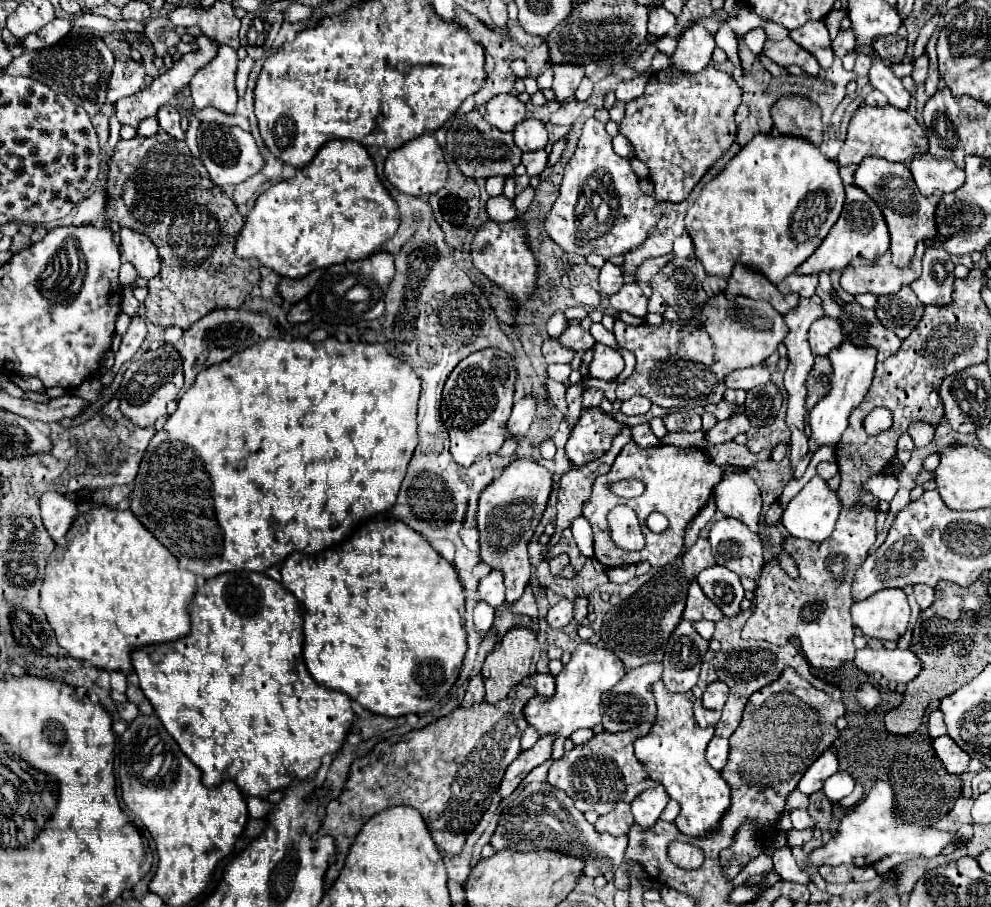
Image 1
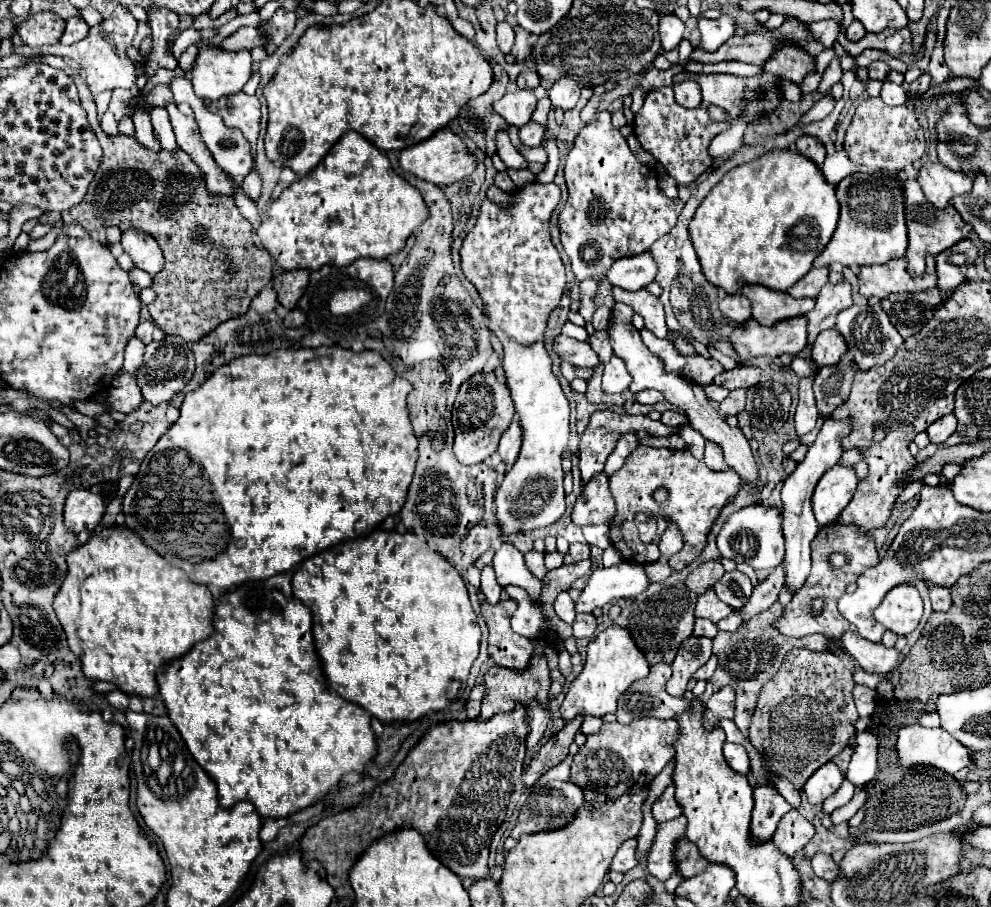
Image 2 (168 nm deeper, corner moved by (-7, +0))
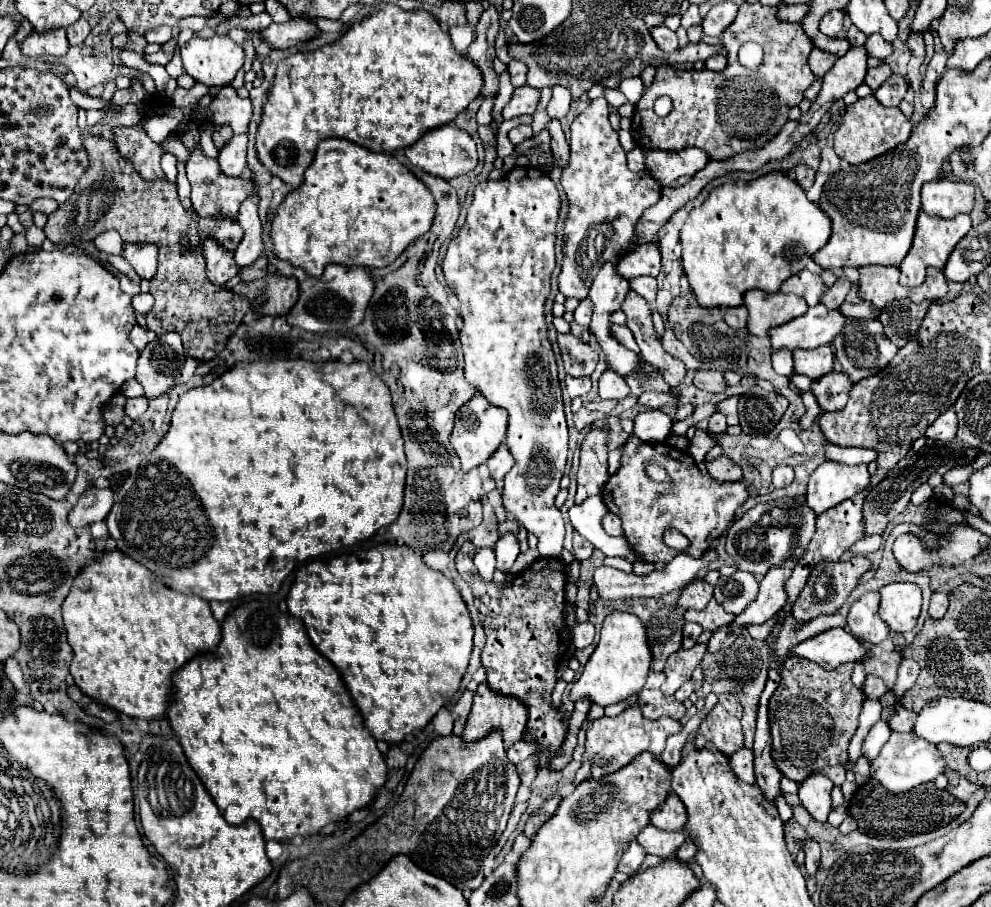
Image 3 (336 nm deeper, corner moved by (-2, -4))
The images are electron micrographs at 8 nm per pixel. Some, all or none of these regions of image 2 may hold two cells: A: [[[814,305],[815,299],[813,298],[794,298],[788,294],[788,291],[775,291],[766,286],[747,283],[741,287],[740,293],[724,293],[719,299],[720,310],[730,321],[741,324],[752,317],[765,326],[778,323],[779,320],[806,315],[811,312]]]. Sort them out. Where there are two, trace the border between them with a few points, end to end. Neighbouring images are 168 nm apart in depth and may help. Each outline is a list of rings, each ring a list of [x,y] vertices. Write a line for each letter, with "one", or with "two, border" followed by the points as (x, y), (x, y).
A: two, border (740, 293), (747, 297), (751, 316)

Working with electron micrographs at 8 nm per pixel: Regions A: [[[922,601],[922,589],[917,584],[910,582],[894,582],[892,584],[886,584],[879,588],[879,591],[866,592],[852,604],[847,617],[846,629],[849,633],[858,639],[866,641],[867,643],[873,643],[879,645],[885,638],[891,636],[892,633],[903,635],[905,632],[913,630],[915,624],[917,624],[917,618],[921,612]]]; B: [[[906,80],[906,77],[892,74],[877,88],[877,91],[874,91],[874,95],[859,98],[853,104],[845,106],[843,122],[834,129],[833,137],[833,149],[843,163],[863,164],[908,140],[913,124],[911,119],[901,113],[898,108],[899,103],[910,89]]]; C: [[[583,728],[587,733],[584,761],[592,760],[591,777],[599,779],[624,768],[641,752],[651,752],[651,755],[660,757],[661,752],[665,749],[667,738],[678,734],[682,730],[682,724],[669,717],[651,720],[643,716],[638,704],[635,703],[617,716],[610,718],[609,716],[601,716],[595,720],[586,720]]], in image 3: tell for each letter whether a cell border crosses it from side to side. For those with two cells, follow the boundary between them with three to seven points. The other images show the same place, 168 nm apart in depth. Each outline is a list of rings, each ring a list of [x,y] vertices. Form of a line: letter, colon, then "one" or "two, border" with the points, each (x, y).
A: two, border (878, 591), (879, 603), (877, 605), (877, 613), (891, 633)
B: two, border (874, 95), (880, 103), (897, 107)
C: one

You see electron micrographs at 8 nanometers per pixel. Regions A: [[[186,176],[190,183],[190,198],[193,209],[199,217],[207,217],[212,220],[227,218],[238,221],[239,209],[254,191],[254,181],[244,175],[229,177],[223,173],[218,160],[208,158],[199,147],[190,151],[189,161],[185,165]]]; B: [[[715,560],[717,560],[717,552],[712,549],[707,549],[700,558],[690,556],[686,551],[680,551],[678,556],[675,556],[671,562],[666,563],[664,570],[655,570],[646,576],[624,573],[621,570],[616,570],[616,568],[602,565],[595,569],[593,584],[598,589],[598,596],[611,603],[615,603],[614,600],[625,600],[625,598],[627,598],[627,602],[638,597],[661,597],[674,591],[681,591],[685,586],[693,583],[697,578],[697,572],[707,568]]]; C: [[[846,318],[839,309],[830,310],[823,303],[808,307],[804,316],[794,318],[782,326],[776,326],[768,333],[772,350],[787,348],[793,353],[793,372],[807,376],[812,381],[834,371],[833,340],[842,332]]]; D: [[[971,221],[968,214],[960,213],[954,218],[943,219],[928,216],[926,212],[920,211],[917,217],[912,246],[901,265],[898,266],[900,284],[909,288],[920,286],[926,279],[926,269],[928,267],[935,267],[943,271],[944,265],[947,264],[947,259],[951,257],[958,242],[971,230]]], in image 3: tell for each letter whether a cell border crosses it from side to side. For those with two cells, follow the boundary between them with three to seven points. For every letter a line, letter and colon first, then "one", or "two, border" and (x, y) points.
A: one
B: one
C: two, border (831, 345), (821, 344), (813, 348), (796, 348), (792, 350)
D: one

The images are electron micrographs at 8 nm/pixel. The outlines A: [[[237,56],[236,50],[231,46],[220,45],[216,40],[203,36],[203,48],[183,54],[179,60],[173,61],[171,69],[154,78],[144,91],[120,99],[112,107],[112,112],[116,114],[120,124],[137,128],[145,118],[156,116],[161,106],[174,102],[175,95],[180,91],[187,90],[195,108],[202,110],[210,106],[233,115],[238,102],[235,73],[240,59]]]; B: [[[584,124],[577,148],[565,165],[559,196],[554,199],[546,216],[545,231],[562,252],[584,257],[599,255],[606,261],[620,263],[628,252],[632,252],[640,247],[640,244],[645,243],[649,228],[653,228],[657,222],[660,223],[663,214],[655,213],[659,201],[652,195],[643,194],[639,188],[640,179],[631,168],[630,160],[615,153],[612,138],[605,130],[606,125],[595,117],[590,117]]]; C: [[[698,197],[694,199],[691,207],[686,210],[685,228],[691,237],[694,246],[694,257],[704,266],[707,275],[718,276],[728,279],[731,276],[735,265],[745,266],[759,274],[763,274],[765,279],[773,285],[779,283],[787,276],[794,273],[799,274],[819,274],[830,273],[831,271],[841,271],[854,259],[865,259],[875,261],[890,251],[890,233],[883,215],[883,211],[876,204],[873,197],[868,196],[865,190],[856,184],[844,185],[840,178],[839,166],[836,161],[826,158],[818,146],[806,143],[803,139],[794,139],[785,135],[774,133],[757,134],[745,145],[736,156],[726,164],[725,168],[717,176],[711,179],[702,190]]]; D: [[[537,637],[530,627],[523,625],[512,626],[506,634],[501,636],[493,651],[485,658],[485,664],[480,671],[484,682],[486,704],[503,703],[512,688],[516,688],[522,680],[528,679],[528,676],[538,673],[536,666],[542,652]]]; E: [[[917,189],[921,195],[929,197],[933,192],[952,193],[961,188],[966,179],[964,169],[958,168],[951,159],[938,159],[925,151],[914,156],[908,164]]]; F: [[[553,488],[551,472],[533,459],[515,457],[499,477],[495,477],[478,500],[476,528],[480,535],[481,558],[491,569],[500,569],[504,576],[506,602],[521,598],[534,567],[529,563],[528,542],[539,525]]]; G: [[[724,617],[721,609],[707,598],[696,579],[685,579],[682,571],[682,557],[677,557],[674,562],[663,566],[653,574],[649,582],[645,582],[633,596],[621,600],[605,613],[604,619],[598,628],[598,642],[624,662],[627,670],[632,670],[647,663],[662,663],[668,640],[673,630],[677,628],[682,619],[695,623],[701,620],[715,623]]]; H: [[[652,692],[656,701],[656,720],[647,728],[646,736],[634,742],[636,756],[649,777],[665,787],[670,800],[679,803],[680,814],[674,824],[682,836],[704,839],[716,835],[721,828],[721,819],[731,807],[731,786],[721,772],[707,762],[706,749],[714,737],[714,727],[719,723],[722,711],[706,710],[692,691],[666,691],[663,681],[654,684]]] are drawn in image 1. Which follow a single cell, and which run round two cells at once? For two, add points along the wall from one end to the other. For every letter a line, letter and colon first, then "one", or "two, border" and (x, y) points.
A: two, border (220, 45), (217, 48), (216, 54), (191, 77), (186, 87), (187, 89)
B: one
C: two, border (844, 185), (844, 200), (838, 218), (819, 246), (796, 269), (796, 272)
D: one
E: one
F: one
G: two, border (690, 581), (686, 600), (682, 618)
H: two, border (696, 700), (692, 708), (695, 720), (702, 726), (711, 725), (713, 727)

